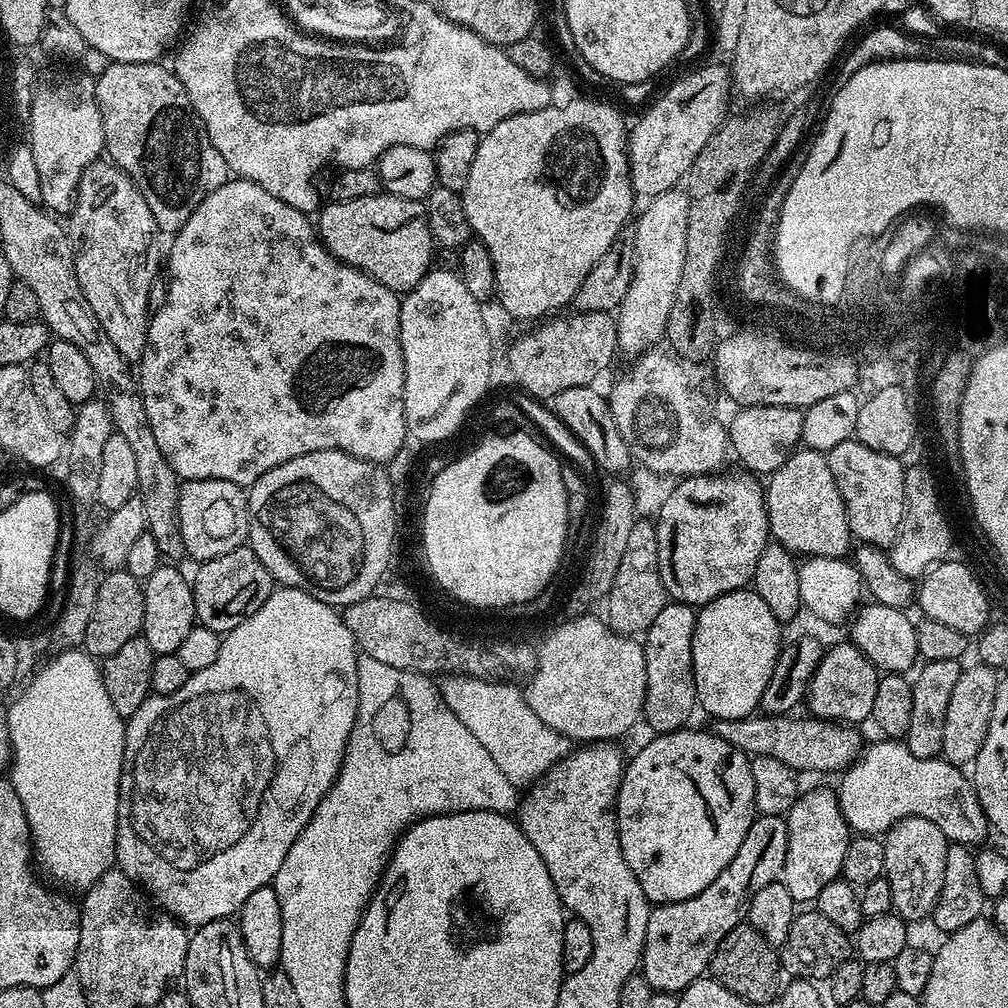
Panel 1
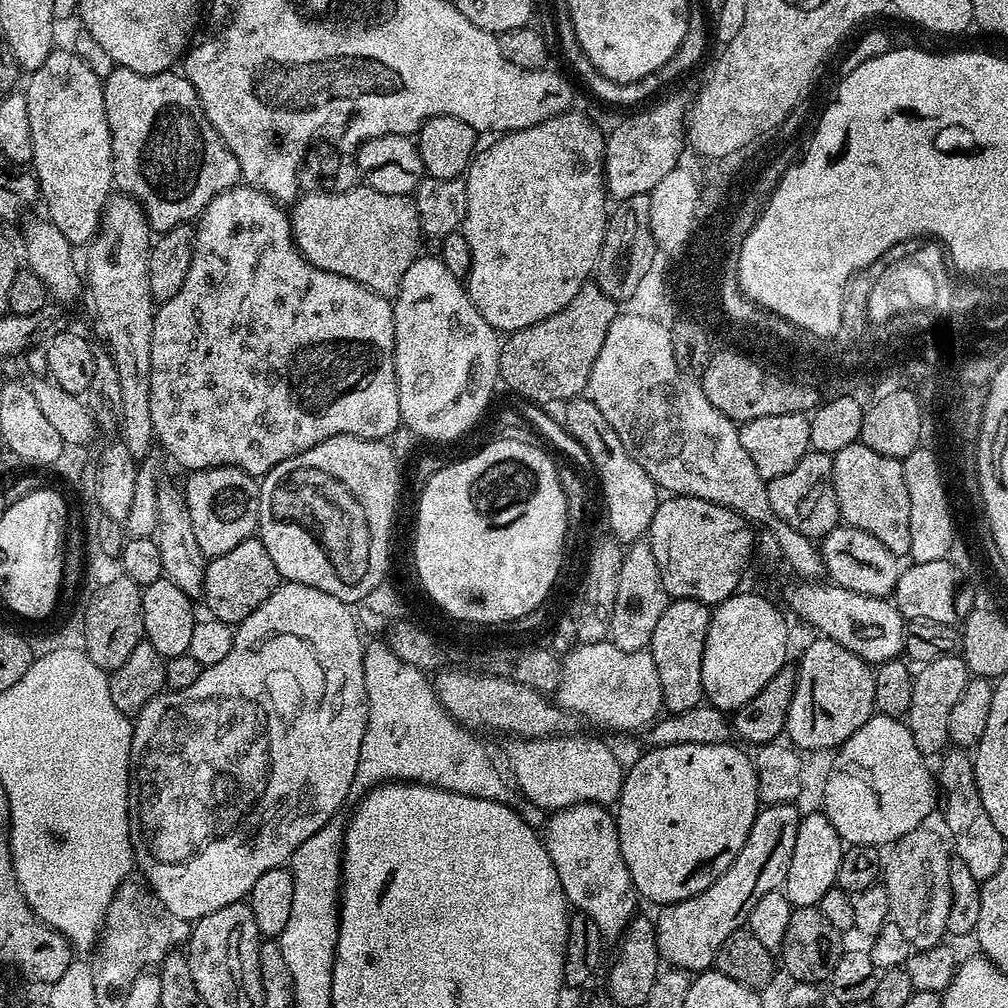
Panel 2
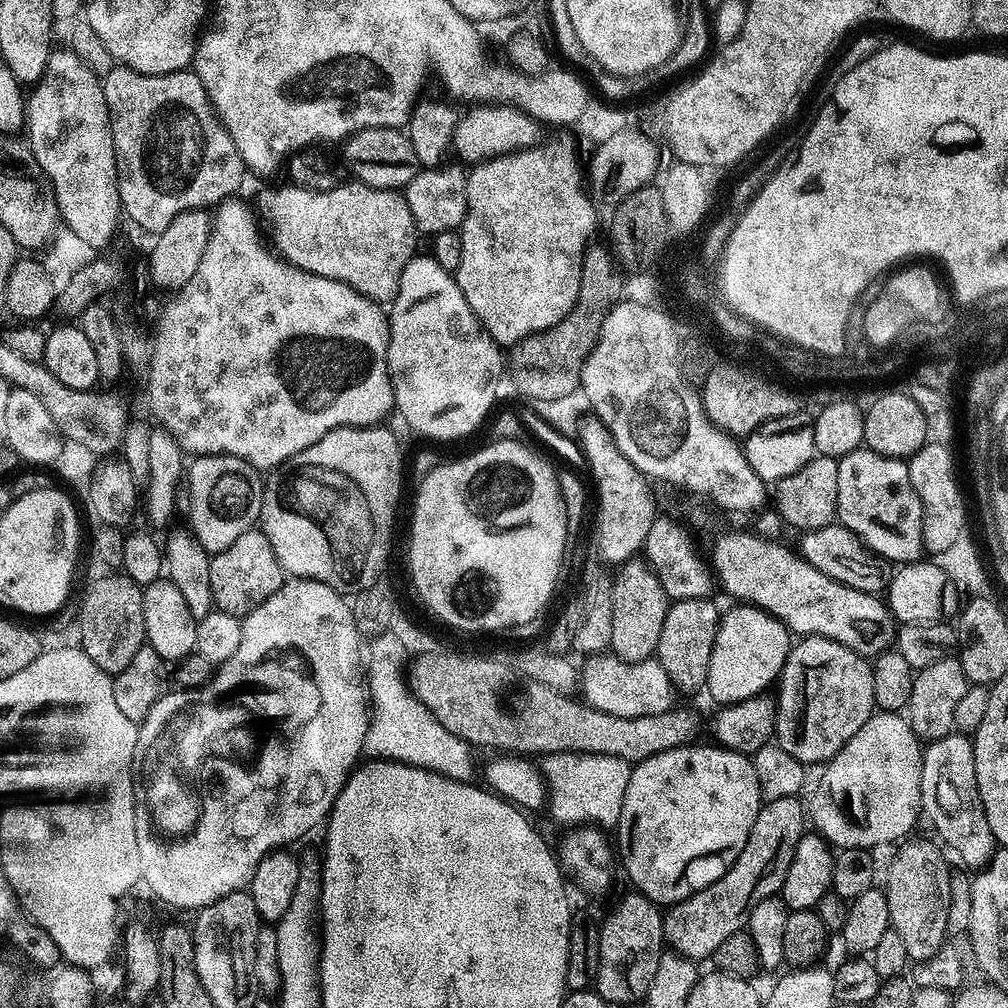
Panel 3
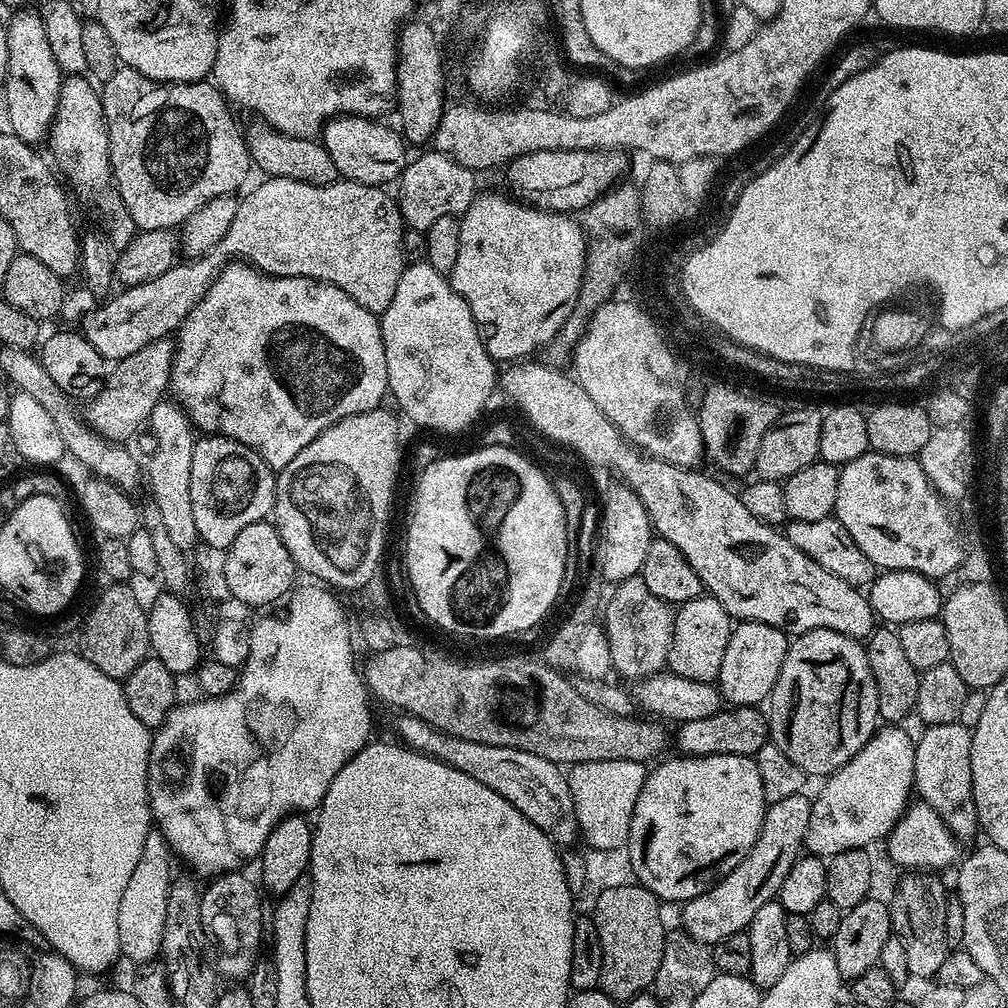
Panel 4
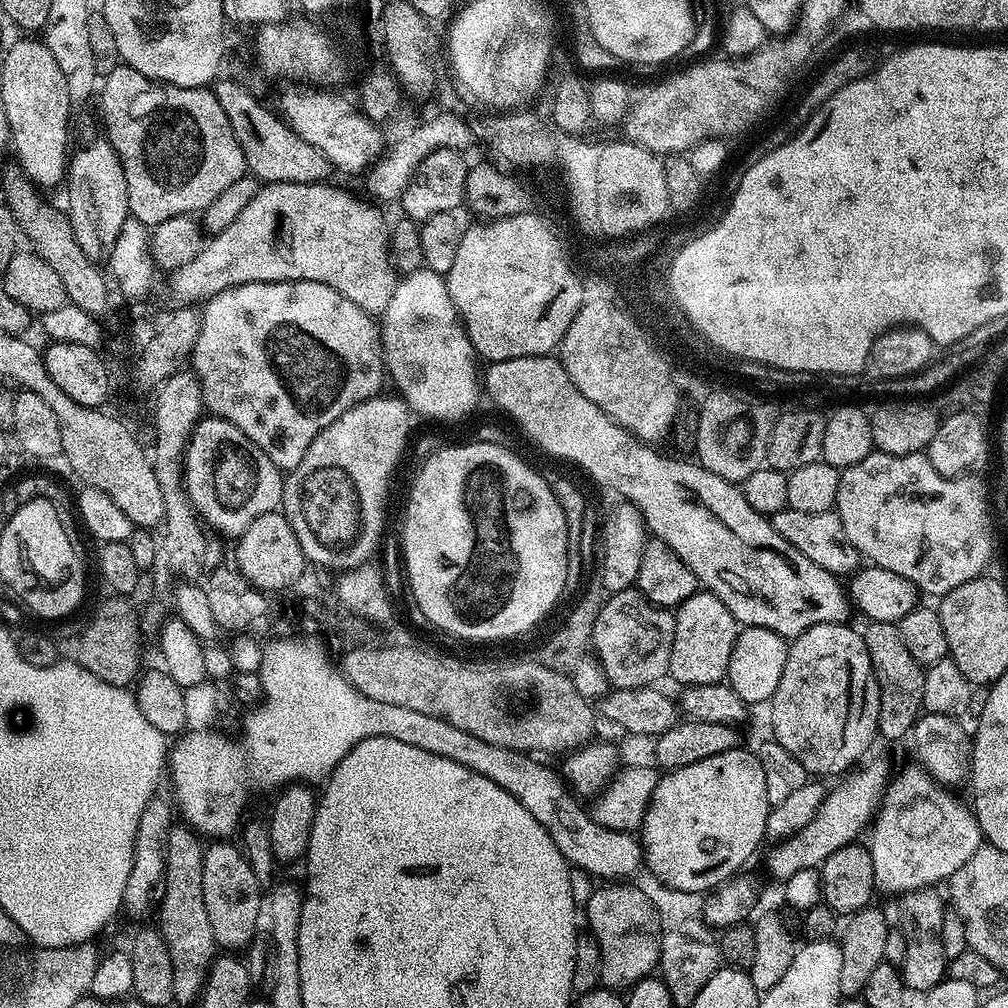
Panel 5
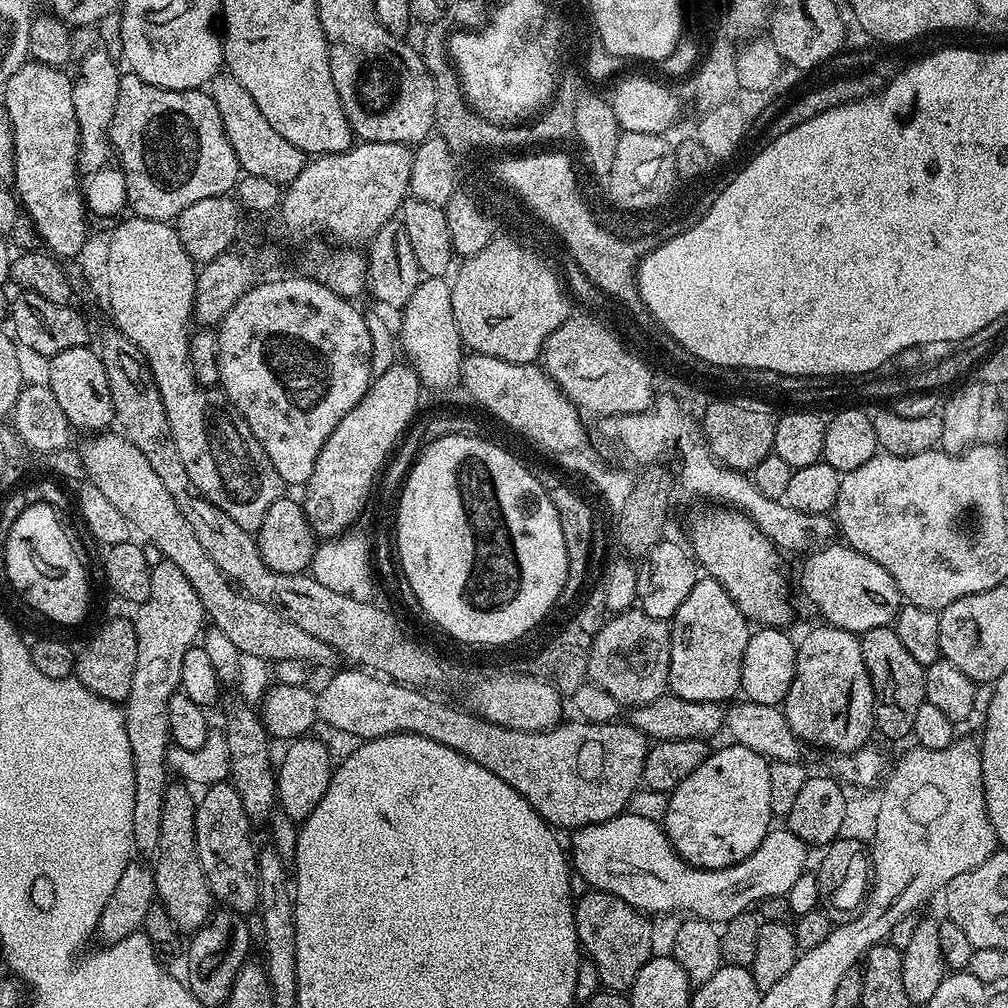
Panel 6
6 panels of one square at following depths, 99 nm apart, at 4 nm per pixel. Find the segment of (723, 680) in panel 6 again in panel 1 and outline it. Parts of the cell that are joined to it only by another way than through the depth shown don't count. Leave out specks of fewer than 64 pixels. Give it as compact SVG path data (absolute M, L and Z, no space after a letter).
M679 602L665 603L664 608L650 622L648 631L643 633L644 657L646 658L646 698L644 699L643 723L649 724L653 733L679 732L692 716L692 711L697 711L696 683L694 682L694 662L692 661L692 639L696 625L697 609L690 604Z

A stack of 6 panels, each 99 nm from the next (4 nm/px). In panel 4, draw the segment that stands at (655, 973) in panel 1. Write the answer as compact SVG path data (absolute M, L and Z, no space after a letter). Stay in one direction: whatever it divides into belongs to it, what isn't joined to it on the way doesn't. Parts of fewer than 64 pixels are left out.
M801 794L782 798L782 802L768 804L764 809L762 830L750 846L746 858L734 866L723 878L716 881L711 888L698 894L692 900L683 901L683 931L699 944L709 946L730 938L730 934L745 931L754 918L754 913L766 906L766 902L777 899L786 874L794 866L804 848L806 830L810 826L810 810L812 800Z

